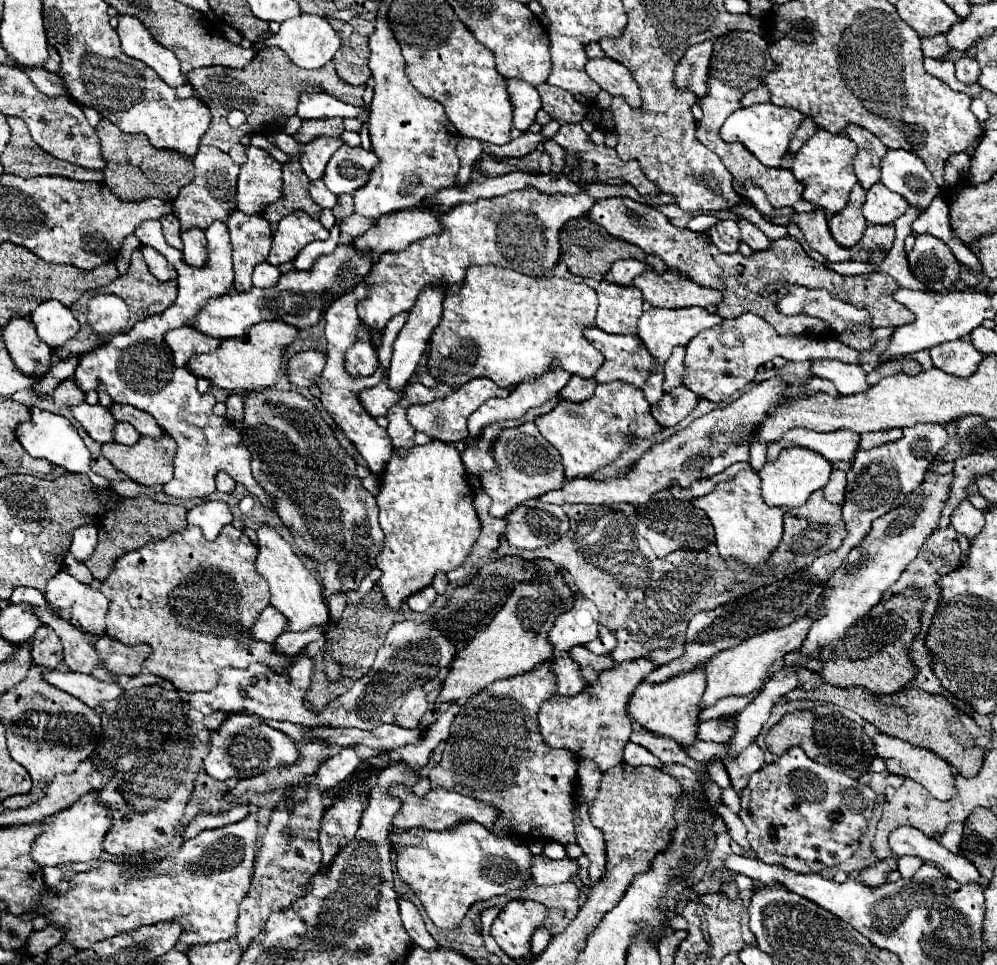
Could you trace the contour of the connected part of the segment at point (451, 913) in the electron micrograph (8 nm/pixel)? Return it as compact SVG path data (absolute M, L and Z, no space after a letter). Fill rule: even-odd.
M473 821L459 823L445 831L405 829L389 835L397 853L397 875L419 897L427 917L439 929L455 929L477 901L487 901L531 881L531 851L509 837L489 835L489 831Z

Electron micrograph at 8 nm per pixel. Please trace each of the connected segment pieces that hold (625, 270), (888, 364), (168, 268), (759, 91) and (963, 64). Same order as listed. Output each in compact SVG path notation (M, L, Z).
M635 259L617 261L617 263L613 263L613 267L609 271L611 273L609 281L617 283L619 287L629 287L629 285L633 285L633 279L639 277L643 271L645 271L645 263L641 263L641 261L635 261Z
M905 357L905 359L891 359L891 361L885 361L881 365L877 365L873 371L867 373L867 379L869 379L869 385L875 385L879 383L883 377L887 375L897 375L897 373L909 373L909 375L915 375L919 371L919 365L917 361Z
M141 247L141 253L147 261L149 271L159 279L159 281L177 281L177 271L175 267L153 247Z
M759 85L759 87L755 87L743 95L741 107L749 107L753 103L767 103L767 101L769 101L769 91L765 85Z
M961 57L959 61L955 61L955 77L963 83L977 83L981 75L979 63L973 57Z

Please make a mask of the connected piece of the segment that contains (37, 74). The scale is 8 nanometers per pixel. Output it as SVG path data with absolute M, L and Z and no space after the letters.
M25 67L25 73L37 85L37 89L43 91L45 95L67 95L63 87L63 79L47 71L45 67Z

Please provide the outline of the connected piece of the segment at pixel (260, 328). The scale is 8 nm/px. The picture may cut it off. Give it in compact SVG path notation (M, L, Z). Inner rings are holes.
M277 321L257 323L255 327L249 327L249 331L245 331L241 337L221 339L221 345L217 351L191 357L187 363L187 369L195 377L211 379L217 387L231 391L231 393L267 389L277 383L281 369L283 369L281 353L287 345L295 341L297 335L299 331L287 323L277 323Z

